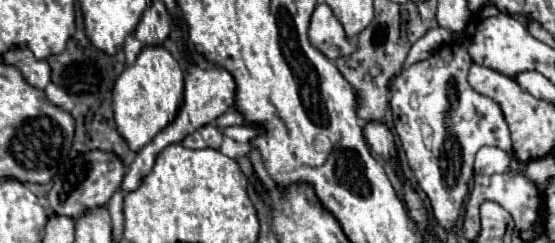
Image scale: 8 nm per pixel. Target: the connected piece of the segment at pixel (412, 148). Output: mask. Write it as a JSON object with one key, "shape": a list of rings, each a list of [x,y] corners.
{"shape":[[[454,41],[440,47],[430,59],[418,61],[402,69],[390,87],[390,107],[392,107],[394,127],[402,141],[408,165],[414,171],[420,189],[424,189],[432,201],[434,219],[444,227],[450,227],[454,219],[460,215],[462,203],[468,193],[468,181],[474,175],[474,157],[478,149],[484,145],[496,145],[508,153],[512,151],[510,131],[504,121],[504,115],[500,113],[500,107],[496,105],[496,101],[484,97],[482,93],[476,93],[468,85],[470,65],[472,57],[468,57],[468,47],[460,41]]]}

